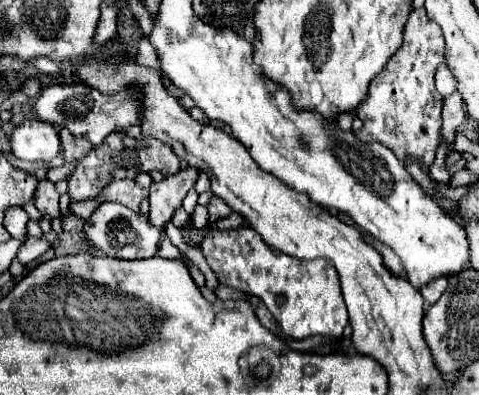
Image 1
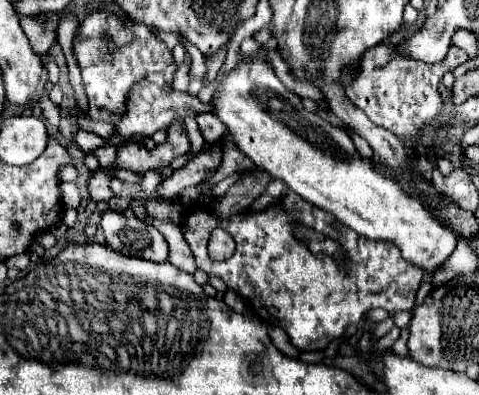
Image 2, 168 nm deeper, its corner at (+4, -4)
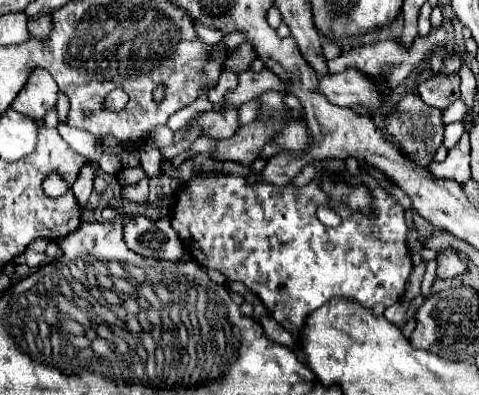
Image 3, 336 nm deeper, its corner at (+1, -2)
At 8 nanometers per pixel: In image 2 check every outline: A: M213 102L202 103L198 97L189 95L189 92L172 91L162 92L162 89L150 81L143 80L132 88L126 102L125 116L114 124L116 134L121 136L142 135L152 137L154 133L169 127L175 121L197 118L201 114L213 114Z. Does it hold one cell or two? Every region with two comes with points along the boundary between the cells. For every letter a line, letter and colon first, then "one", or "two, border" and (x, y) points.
A: one

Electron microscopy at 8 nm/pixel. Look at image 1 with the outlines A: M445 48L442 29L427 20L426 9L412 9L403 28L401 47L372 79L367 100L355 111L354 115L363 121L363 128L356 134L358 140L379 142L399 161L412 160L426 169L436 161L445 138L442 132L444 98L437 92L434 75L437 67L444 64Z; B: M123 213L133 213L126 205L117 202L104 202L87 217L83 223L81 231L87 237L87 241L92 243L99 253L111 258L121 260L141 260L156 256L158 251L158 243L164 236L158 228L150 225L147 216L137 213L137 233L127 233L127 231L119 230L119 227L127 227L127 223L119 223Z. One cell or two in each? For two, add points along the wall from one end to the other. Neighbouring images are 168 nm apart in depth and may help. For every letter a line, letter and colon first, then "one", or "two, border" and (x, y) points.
A: one
B: one

